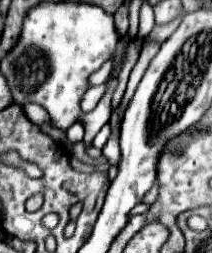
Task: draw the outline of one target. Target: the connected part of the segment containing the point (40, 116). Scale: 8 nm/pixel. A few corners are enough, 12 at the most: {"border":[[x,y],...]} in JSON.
{"border":[[21,105],[27,119],[35,125],[49,123],[49,115],[41,105]]}

